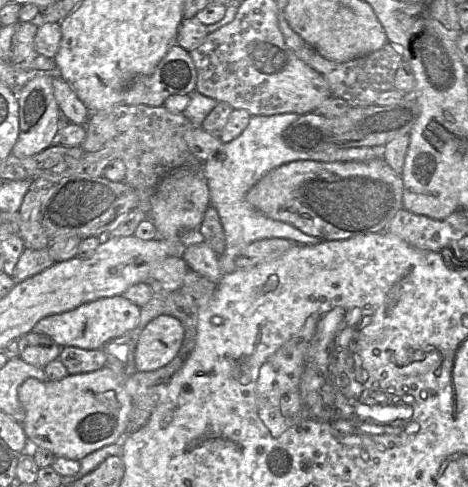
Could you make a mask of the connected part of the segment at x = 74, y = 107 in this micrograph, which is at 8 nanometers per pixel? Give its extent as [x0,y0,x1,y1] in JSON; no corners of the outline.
[52,74,91,125]

